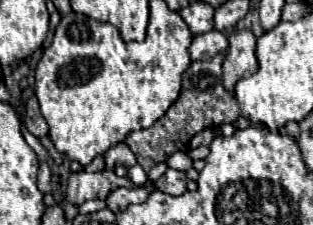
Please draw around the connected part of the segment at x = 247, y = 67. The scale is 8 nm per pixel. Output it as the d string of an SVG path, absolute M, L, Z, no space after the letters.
M235 30L229 34L229 48L223 62L223 86L233 92L239 78L251 76L257 70L255 36L249 30Z

